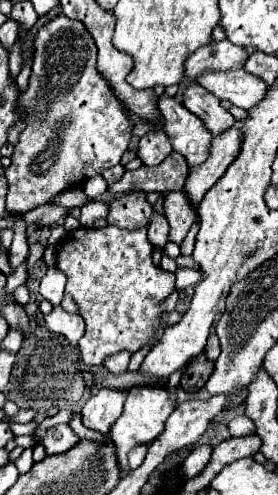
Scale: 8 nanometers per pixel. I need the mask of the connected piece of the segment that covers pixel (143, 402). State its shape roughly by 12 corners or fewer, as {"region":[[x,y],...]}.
{"region":[[165,387],[129,389],[111,427],[123,475],[129,449],[155,441],[177,403]]}

